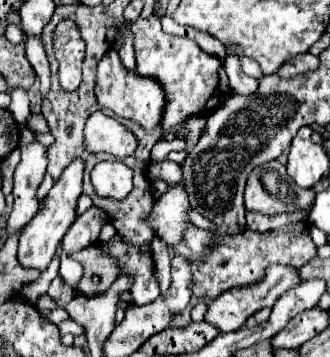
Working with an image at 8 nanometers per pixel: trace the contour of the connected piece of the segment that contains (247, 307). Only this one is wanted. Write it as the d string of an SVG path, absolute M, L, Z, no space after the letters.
M273 264L265 270L265 276L257 282L257 284L247 284L247 286L241 286L241 288L231 288L231 290L225 290L219 298L215 298L211 304L209 304L209 310L205 314L205 320L213 326L217 326L221 332L235 332L243 326L243 322L257 310L261 308L271 308L275 304L275 300L285 294L287 290L295 288L301 284L301 278L299 278L299 270L293 268L293 266L281 266L281 264Z

